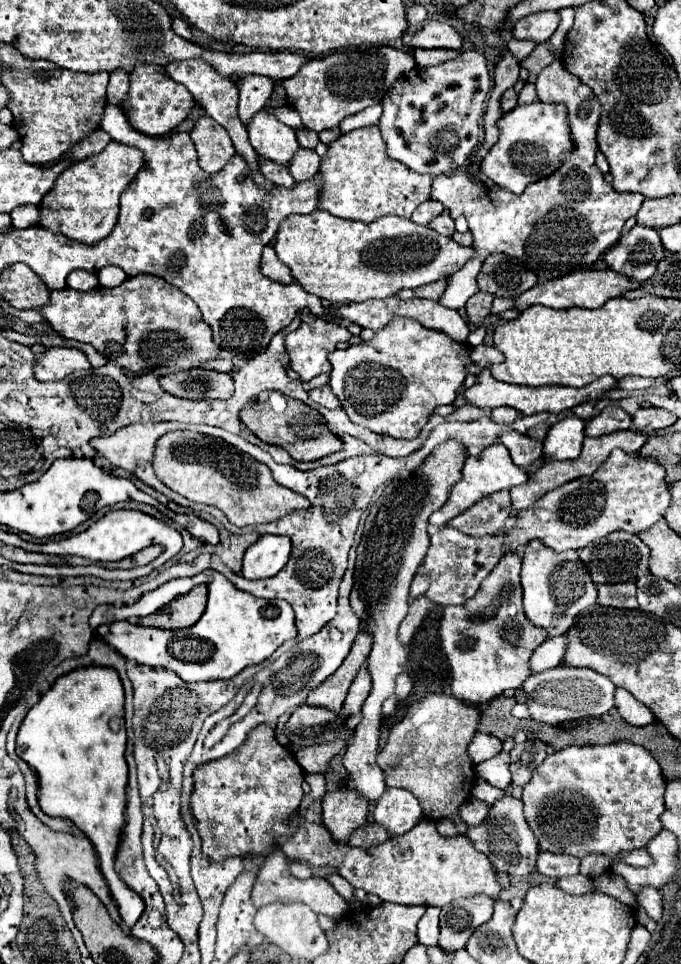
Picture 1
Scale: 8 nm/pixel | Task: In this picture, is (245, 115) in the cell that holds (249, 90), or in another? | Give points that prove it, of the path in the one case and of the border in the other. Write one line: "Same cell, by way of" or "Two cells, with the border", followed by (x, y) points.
Same cell, by way of (243, 98)

